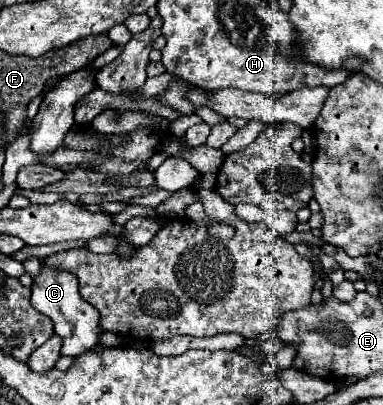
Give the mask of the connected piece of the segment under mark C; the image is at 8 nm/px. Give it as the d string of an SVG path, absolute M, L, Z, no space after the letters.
M42 265L40 275L34 279L32 285L32 305L52 319L54 333L62 337L62 355L78 357L98 343L100 313L82 299L78 291L78 279L74 279L72 273L54 273L54 269L46 269Z

